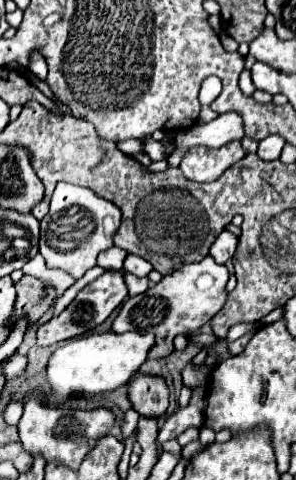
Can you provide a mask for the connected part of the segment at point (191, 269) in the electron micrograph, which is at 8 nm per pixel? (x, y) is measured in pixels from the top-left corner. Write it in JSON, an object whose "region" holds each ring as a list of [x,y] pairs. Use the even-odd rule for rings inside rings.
{"region":[[[207,255],[199,263],[187,263],[181,269],[165,275],[155,287],[147,289],[141,295],[129,297],[127,303],[121,307],[117,319],[113,321],[115,333],[125,331],[139,331],[139,333],[153,333],[155,345],[149,351],[149,359],[163,359],[173,353],[173,339],[177,335],[191,335],[197,333],[213,315],[225,307],[227,301],[227,279],[230,273],[225,265],[215,263],[211,255]]]}

